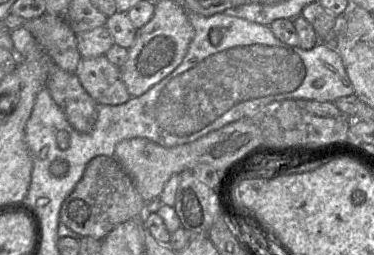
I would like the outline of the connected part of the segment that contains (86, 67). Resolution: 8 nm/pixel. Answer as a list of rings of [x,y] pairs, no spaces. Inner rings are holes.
[[[106,55],[83,58],[76,74],[98,104],[120,105],[132,98],[122,79],[120,67],[109,61]]]

